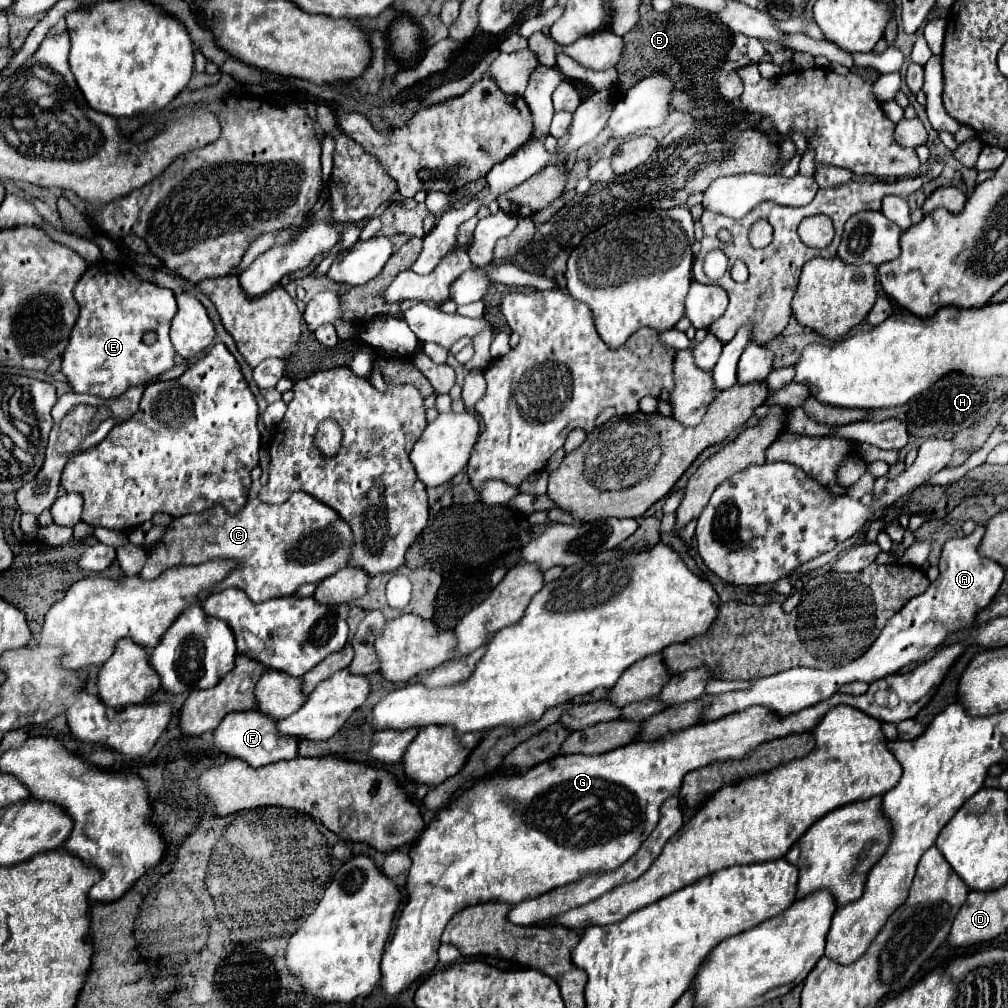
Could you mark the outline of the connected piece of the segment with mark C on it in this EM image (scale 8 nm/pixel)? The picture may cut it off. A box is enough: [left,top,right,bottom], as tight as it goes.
[140,492,352,602]

